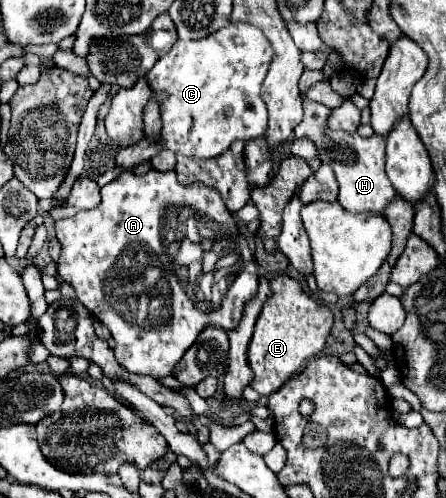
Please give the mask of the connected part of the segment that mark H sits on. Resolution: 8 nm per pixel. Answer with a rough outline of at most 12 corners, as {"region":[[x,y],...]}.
{"region":[[303,103],[295,137],[311,137],[351,213],[395,199],[385,139],[325,127],[329,107]]}

